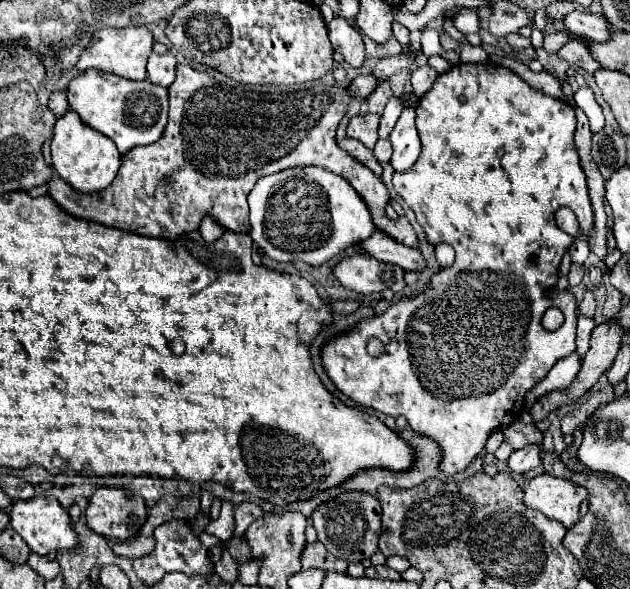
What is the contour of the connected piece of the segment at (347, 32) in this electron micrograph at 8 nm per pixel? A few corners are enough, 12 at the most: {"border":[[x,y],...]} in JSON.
{"border":[[342,17],[328,23],[334,49],[352,67],[364,63],[360,33]]}

